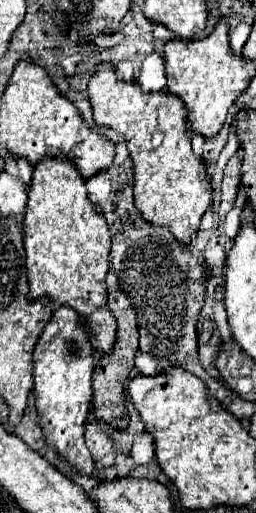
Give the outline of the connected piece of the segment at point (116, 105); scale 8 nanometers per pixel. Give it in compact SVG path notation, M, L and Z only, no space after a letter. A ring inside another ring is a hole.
M99 64L95 74L89 80L89 100L93 106L93 116L99 126L107 126L119 130L133 158L135 166L135 204L139 212L151 224L169 228L181 244L189 244L191 236L199 230L199 222L205 210L211 206L211 184L207 178L207 168L201 158L197 158L191 150L191 134L187 124L187 108L183 100L173 96L167 90L159 92L143 92L139 84L125 82L117 78L117 70L111 64Z

